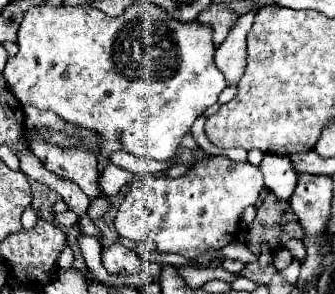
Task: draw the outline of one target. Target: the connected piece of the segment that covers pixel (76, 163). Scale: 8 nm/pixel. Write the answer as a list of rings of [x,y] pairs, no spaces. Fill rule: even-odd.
[[[31,130],[31,150],[49,172],[75,182],[89,196],[89,200],[101,196],[95,154],[87,150],[69,150],[51,146],[35,130]]]

